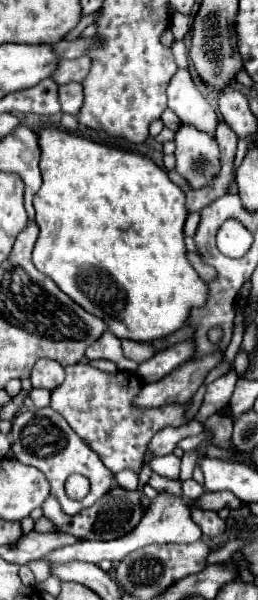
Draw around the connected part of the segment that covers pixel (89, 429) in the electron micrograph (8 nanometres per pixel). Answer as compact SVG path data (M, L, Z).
M71 365L65 367L65 381L51 391L51 407L59 411L73 431L101 457L111 473L119 473L121 469L141 471L141 463L147 451L151 437L167 425L179 427L187 423L185 409L187 405L165 405L161 409L137 409L133 399L141 391L143 383L135 373L103 373L93 369L91 365Z

